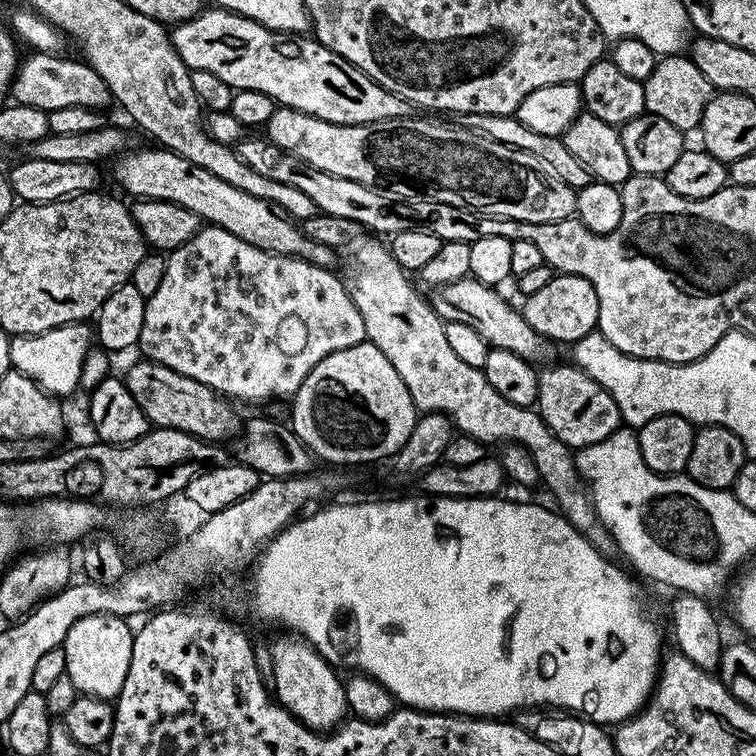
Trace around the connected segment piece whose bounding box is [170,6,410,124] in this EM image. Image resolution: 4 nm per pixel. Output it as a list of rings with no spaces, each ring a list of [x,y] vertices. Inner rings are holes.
[[[209,8],[209,12],[207,9],[201,11],[199,16],[183,20],[170,32],[174,50],[178,50],[178,58],[182,58],[189,70],[210,71],[233,90],[258,90],[276,101],[277,105],[305,112],[331,124],[369,124],[398,120],[409,115],[408,101],[371,80],[362,70],[358,70],[358,66],[346,62],[346,58],[334,54],[334,50],[322,46],[311,35],[275,32],[250,18],[227,12],[224,8]]]

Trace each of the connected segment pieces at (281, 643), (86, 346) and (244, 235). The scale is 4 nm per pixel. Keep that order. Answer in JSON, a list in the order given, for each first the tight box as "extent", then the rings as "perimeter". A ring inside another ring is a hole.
[{"extent":[270,634,348,734],"perimeter":[[[280,634],[276,641],[272,644],[272,680],[270,676],[270,684],[274,689],[275,699],[280,703],[280,705],[287,710],[291,716],[298,718],[303,722],[307,728],[313,728],[315,732],[321,734],[328,734],[333,731],[345,719],[346,713],[348,712],[348,703],[346,702],[346,694],[344,693],[344,680],[341,677],[336,677],[338,675],[337,669],[326,662],[326,658],[322,658],[322,654],[313,644],[307,644],[305,640],[300,639],[299,636],[295,634]]]},{"extent":[8,323,94,398],"perimeter":[[[87,323],[64,324],[61,328],[46,330],[37,336],[12,336],[8,359],[15,371],[25,372],[39,388],[45,388],[57,398],[65,398],[75,388],[81,387],[82,366],[93,344],[94,332]]]},{"extent":[111,146,337,268],"perimeter":[[[163,146],[151,147],[140,148],[137,152],[125,151],[115,157],[111,165],[113,178],[132,198],[165,200],[186,206],[186,210],[200,217],[201,221],[214,228],[230,230],[234,238],[242,238],[242,242],[250,242],[250,246],[258,246],[279,256],[297,256],[299,260],[309,260],[320,268],[333,267],[337,253],[306,238],[303,227],[291,214],[282,210],[282,206],[266,202],[266,198],[254,198],[254,194],[246,194],[246,190],[238,190],[230,186],[230,182],[222,182],[222,178],[202,170],[202,166],[194,166],[194,162],[182,158],[177,152],[170,152]]]}]

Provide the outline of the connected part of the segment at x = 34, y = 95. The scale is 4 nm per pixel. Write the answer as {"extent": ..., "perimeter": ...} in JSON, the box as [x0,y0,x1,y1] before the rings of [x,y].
{"extent":[10,51,113,113],"perimeter":[[[33,51],[19,61],[15,76],[12,77],[10,96],[15,103],[34,106],[38,110],[50,113],[54,110],[62,110],[65,106],[86,106],[97,110],[107,109],[107,104],[113,103],[112,91],[106,86],[102,74],[98,74],[83,59],[71,60],[65,54],[53,54],[50,52]]]}

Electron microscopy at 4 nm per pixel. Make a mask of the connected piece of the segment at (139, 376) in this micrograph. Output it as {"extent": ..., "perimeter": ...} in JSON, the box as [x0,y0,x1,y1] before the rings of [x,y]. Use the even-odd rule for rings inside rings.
{"extent":[122,358,236,442],"perimeter":[[[140,358],[137,364],[129,366],[128,373],[123,373],[122,379],[130,394],[134,394],[134,402],[142,406],[142,414],[146,414],[149,425],[177,428],[209,442],[224,442],[236,424],[235,410],[219,392],[194,378],[186,378],[186,374],[178,374],[166,366],[156,364],[153,360]]]}

